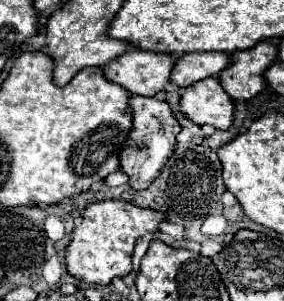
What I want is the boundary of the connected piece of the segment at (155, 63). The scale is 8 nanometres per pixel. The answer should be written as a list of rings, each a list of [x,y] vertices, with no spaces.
[[[132,49],[110,61],[104,67],[104,73],[110,81],[122,85],[132,95],[156,97],[164,93],[170,83],[174,63],[176,59],[168,53]]]

